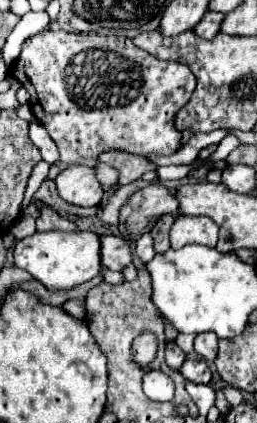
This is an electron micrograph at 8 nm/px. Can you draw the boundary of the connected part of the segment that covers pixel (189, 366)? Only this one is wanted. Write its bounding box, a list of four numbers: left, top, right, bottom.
[180,359,212,383]

